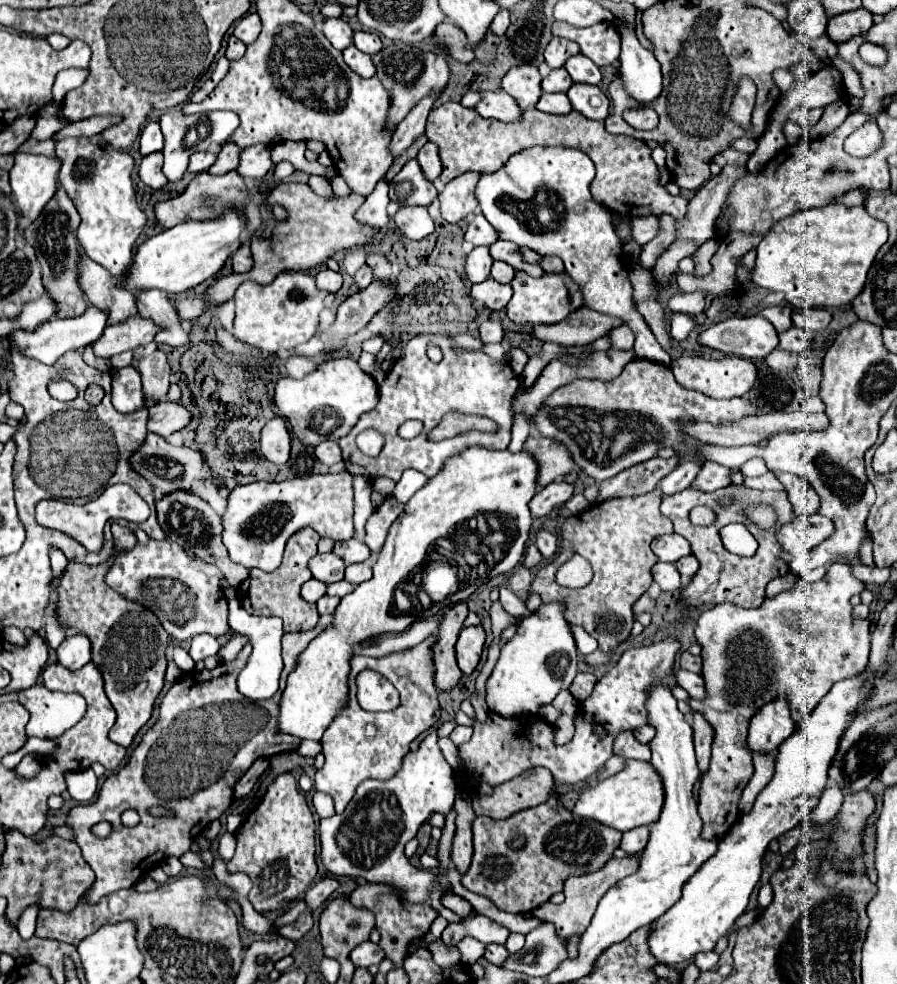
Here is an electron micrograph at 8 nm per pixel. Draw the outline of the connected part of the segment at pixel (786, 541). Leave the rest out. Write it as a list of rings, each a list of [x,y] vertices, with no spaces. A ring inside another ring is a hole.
[[[820,513],[808,517],[796,517],[792,523],[778,529],[778,539],[784,551],[798,555],[818,547],[822,541],[834,535],[834,523]]]

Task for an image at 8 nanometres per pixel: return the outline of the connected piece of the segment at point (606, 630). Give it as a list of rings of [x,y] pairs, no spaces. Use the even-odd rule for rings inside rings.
[[[654,489],[646,495],[638,497],[622,497],[592,505],[582,515],[574,515],[562,525],[562,551],[552,563],[542,567],[530,587],[530,591],[538,593],[542,601],[562,599],[566,603],[566,619],[572,625],[580,625],[598,639],[600,649],[592,655],[586,655],[590,665],[602,665],[608,661],[610,651],[622,643],[632,629],[634,615],[632,605],[648,591],[652,585],[650,567],[658,561],[650,551],[650,543],[656,535],[674,533],[672,521],[668,521],[660,513],[660,489]],[[570,555],[582,555],[588,559],[594,571],[594,579],[582,589],[566,589],[556,583],[556,571],[562,563],[570,559]]]

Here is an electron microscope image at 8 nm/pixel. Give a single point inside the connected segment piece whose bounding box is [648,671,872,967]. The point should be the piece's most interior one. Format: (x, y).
(717, 895)

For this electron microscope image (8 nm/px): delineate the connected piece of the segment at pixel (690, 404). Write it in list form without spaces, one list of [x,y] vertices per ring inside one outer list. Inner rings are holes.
[[[632,359],[632,363],[608,383],[576,379],[574,383],[556,389],[534,417],[534,423],[544,437],[556,439],[568,449],[576,467],[600,483],[632,465],[656,457],[658,449],[664,445],[684,445],[688,437],[682,427],[684,423],[704,421],[726,425],[758,413],[758,407],[744,397],[708,397],[700,391],[682,387],[674,379],[670,367],[648,359]]]

